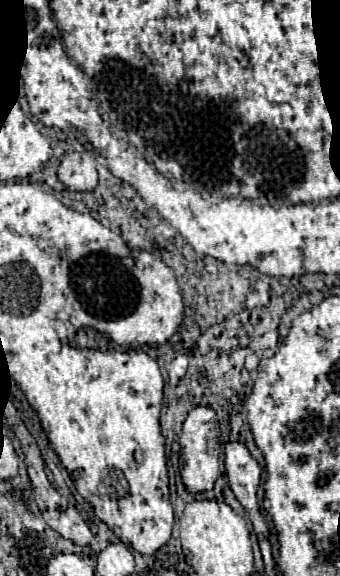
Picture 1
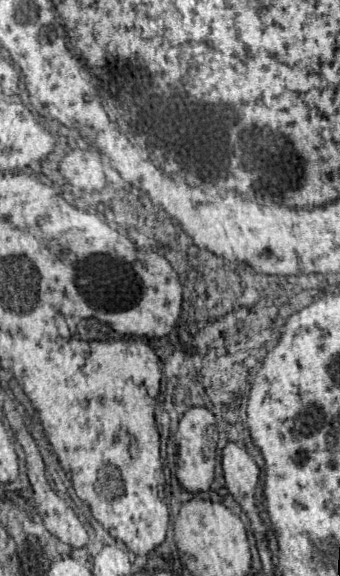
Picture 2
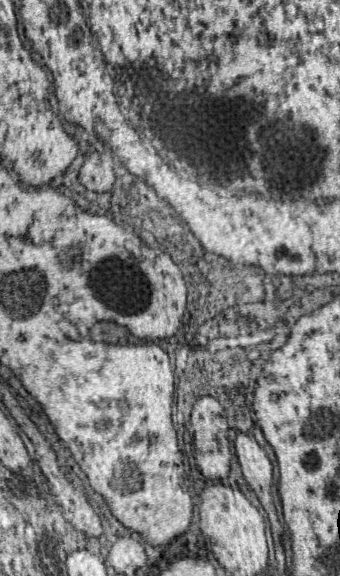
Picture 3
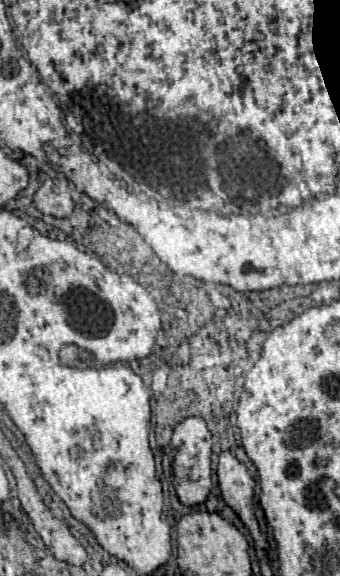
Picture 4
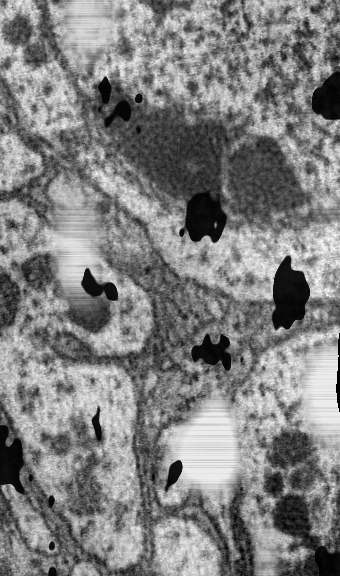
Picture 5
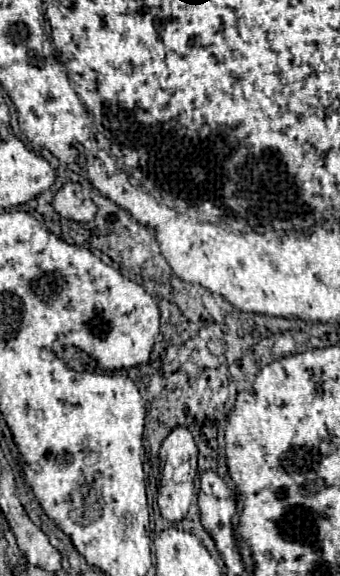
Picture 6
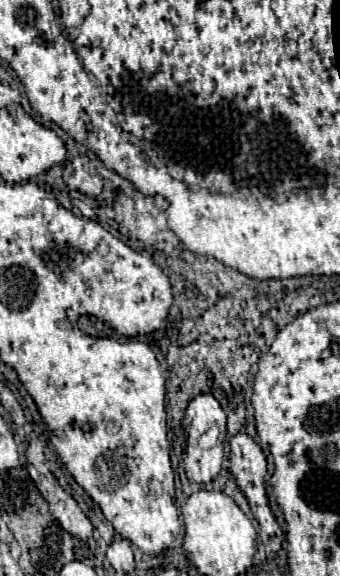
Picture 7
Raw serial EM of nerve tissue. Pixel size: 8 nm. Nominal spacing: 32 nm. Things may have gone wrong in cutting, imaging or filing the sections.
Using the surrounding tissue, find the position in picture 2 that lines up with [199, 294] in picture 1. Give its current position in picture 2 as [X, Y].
[199, 291]

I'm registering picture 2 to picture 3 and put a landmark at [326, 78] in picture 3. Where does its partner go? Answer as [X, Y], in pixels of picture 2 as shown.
[305, 91]

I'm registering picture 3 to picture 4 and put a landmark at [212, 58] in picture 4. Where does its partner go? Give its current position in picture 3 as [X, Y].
[266, 39]

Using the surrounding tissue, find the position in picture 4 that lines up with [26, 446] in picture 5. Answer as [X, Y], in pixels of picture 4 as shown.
[42, 457]

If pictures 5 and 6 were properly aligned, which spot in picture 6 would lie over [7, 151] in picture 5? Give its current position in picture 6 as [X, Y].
[10, 161]

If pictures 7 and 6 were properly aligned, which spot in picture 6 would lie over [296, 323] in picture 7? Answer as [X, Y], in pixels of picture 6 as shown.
[279, 364]

